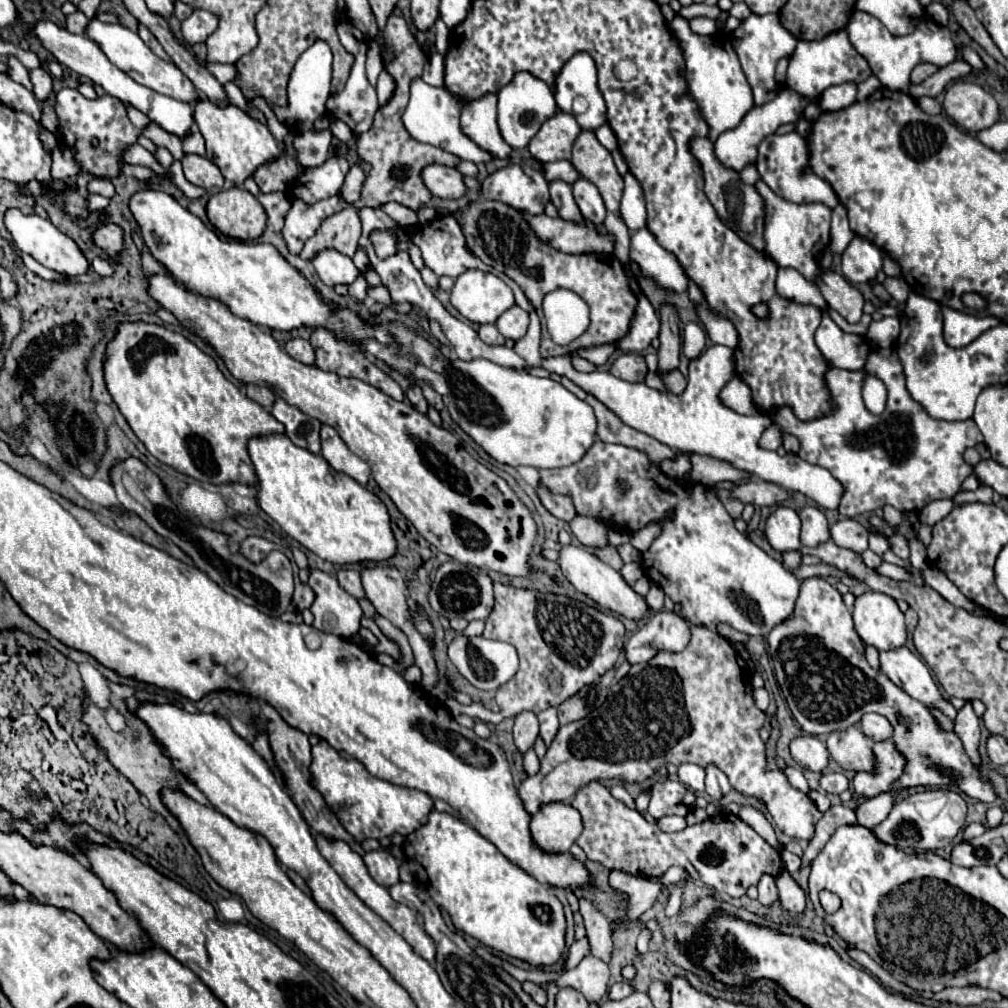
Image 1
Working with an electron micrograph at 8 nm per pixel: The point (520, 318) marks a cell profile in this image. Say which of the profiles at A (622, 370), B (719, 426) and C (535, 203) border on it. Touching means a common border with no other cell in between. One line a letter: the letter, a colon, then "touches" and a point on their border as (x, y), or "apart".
A: apart
B: touches (527, 326)
C: apart

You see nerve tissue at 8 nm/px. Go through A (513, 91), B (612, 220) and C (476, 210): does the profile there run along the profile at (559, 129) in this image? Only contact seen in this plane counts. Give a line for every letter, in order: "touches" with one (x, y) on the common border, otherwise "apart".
A: touches (540, 127)
B: touches (573, 144)
C: apart

